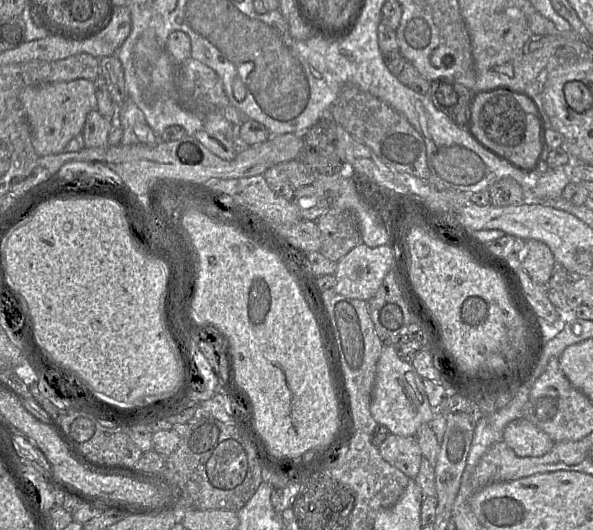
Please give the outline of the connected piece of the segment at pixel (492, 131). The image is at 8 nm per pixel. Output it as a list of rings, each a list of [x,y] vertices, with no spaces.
[[[497,90],[481,93],[472,107],[472,129],[478,139],[511,160],[520,169],[531,169],[540,151],[540,129],[532,102],[525,96]]]

